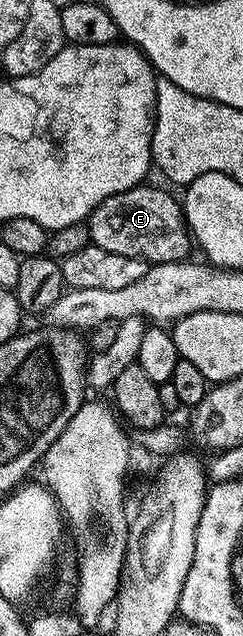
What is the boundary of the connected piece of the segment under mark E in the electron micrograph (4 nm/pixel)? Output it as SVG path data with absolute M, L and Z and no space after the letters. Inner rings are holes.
M149 185L132 186L127 192L119 192L107 200L103 200L103 204L94 208L93 213L87 219L90 243L107 252L116 252L119 256L135 256L146 264L180 262L188 259L190 257L191 235L189 225L185 223L182 203L178 199L176 202L167 191Z

